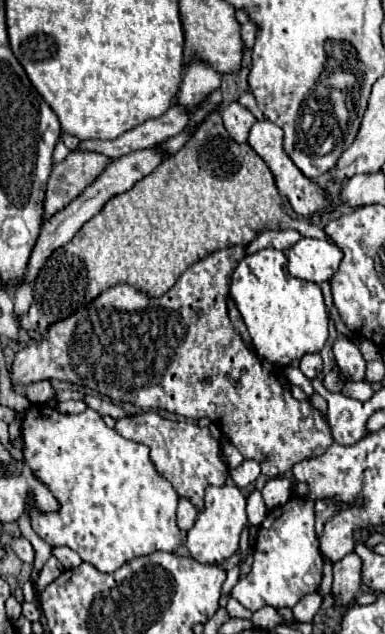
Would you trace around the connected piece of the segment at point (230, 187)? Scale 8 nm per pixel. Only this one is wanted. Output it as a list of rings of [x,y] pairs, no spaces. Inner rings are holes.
[[[213,112],[179,152],[165,158],[131,190],[113,196],[97,216],[83,224],[71,242],[57,248],[47,258],[35,280],[33,304],[19,324],[25,330],[43,334],[51,324],[65,320],[79,308],[85,308],[91,300],[115,284],[129,284],[151,298],[159,298],[191,264],[203,260],[207,254],[231,246],[247,246],[261,232],[287,229],[297,230],[303,237],[325,238],[333,242],[323,228],[315,228],[311,223],[293,219],[283,212],[273,174],[263,158],[249,144],[237,144],[227,134],[221,116]]]

